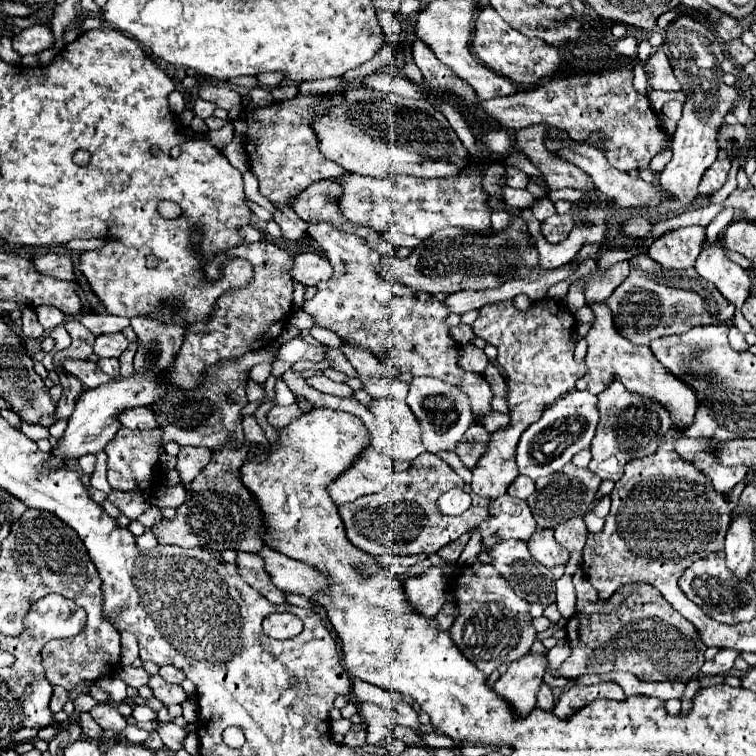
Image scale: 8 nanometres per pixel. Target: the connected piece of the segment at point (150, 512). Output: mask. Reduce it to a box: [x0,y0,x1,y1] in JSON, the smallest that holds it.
[137,505,163,527]

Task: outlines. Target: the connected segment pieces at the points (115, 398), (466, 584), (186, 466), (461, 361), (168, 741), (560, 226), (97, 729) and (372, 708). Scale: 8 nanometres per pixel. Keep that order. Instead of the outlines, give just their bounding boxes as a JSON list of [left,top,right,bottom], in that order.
[[44,373,168,469],[450,561,536,675],[176,447,212,485],[458,345,488,373],[158,723,186,751],[542,214,576,243],[80,713,102,739],[360,703,394,743]]

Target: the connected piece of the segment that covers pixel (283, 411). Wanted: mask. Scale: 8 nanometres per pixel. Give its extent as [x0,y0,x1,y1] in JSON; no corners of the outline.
[268,405,300,427]

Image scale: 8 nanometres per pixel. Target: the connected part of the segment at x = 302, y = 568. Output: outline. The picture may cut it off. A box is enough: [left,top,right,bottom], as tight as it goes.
[256,545,326,599]

